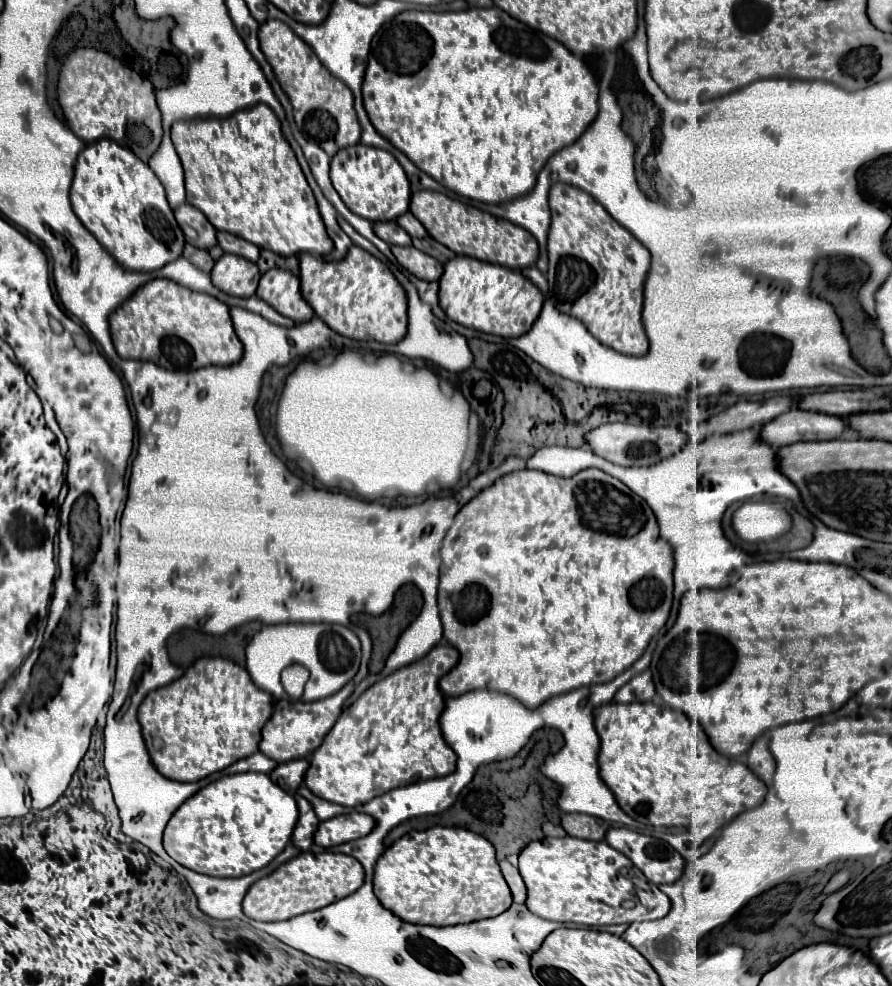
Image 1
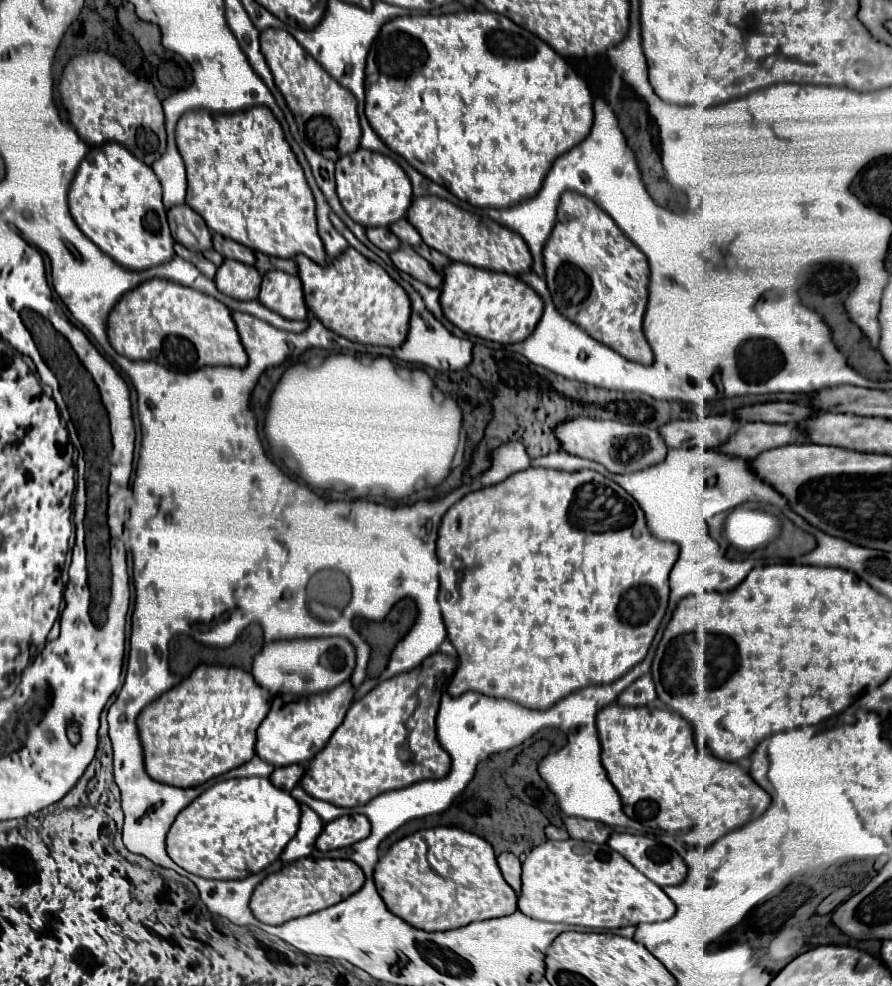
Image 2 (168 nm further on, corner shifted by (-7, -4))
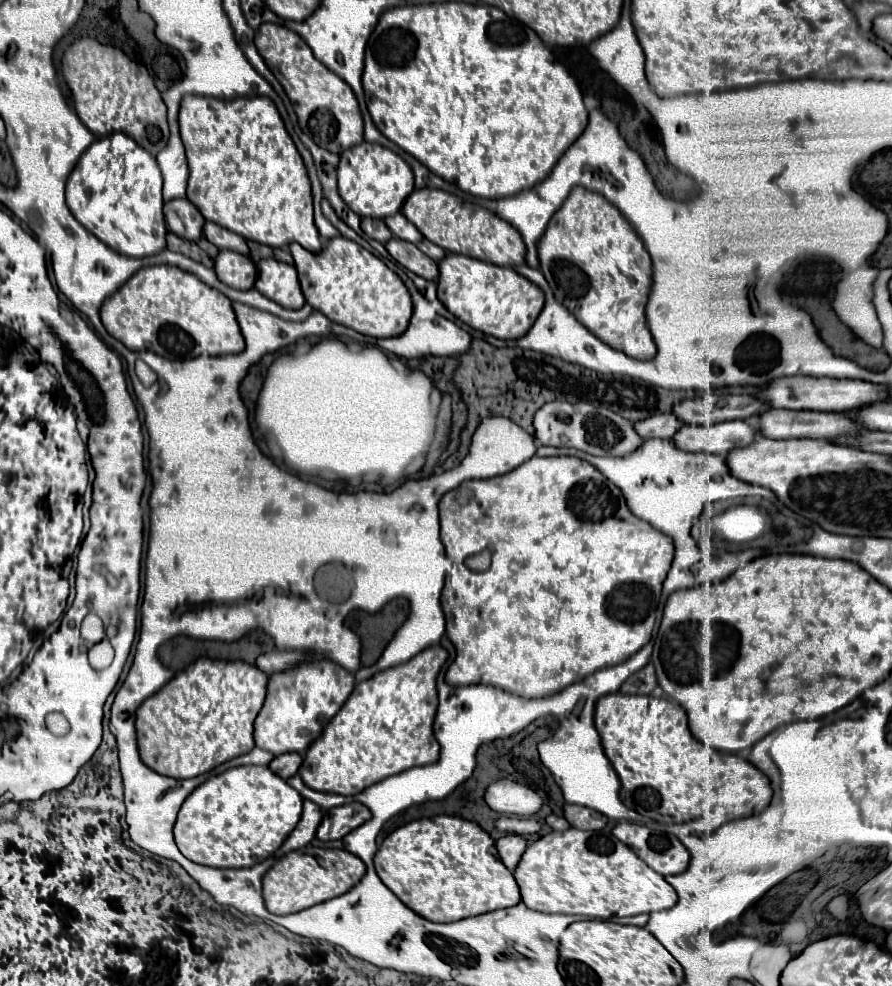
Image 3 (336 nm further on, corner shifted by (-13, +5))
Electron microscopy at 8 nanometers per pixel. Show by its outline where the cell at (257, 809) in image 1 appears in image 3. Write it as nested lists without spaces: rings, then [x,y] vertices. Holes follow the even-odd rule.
[[[237,766],[209,778],[193,790],[183,802],[175,822],[175,844],[179,852],[191,862],[211,868],[251,868],[253,864],[269,858],[293,832],[301,818],[303,798],[283,778],[277,778],[267,766]]]

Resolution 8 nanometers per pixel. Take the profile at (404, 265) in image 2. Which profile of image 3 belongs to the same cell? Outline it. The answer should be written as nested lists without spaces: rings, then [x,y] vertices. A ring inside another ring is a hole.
[[[391,238],[385,248],[389,250],[389,254],[403,264],[407,270],[415,272],[417,276],[423,276],[427,280],[435,280],[439,276],[439,266],[435,260],[431,260],[427,254],[423,254],[415,244],[399,240],[399,238]]]

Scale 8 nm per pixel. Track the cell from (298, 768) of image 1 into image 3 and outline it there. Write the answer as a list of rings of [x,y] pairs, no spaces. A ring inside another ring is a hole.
[[[287,752],[287,754],[275,756],[273,762],[269,764],[269,768],[271,768],[277,776],[281,776],[283,780],[287,780],[287,778],[291,778],[291,776],[297,774],[301,762],[303,762],[301,754],[297,754],[297,752]]]

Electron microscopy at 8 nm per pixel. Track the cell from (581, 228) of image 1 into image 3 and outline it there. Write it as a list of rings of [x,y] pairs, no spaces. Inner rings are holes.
[[[581,186],[571,190],[539,240],[539,262],[555,298],[599,340],[637,360],[655,356],[655,342],[645,320],[645,304],[651,292],[651,256],[633,226],[601,194]]]

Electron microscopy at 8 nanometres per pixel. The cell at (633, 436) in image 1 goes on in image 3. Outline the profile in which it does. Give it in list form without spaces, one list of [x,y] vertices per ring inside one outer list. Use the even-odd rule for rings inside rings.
[[[549,402],[535,414],[535,436],[545,446],[579,448],[593,456],[629,456],[645,442],[633,424],[635,422],[623,418],[621,414],[593,406],[589,402]]]

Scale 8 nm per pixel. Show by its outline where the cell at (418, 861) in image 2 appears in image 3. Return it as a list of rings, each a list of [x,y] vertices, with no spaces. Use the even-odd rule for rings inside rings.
[[[441,814],[397,828],[377,850],[375,870],[405,906],[431,922],[455,922],[521,902],[519,886],[497,856],[495,840],[479,824],[459,816]]]

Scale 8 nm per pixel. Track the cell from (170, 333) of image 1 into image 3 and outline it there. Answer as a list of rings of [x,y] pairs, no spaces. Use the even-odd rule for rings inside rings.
[[[165,264],[141,268],[133,274],[117,294],[103,302],[101,322],[129,350],[153,350],[167,360],[187,360],[201,354],[237,354],[245,350],[231,300],[205,286],[197,276]]]

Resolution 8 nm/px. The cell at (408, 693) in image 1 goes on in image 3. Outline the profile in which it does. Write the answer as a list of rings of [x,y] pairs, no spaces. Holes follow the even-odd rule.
[[[437,644],[405,664],[359,682],[321,738],[309,746],[299,770],[303,782],[319,792],[355,796],[387,776],[413,766],[435,764],[441,750],[433,734],[435,710],[439,704],[437,674],[445,660],[447,650]]]

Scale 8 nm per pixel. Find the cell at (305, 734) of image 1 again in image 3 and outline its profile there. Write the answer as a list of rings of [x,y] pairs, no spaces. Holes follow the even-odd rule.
[[[331,660],[305,662],[295,670],[269,676],[267,698],[255,720],[255,744],[275,756],[285,752],[305,754],[331,718],[343,708],[353,688],[355,676]]]

